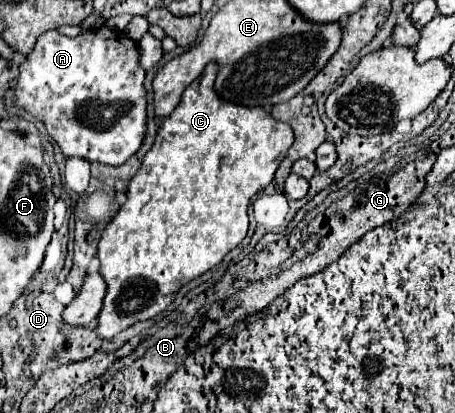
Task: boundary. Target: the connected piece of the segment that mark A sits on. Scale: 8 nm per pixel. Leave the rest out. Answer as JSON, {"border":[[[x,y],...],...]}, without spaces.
{"border":[[[98,27],[82,31],[76,37],[48,31],[40,35],[36,47],[20,65],[20,79],[16,85],[18,105],[44,121],[52,139],[60,145],[64,157],[82,157],[104,165],[126,163],[142,145],[146,137],[146,71],[140,65],[140,45],[122,31]]]}

